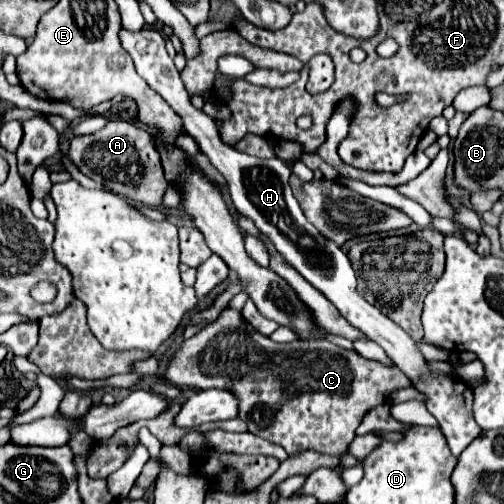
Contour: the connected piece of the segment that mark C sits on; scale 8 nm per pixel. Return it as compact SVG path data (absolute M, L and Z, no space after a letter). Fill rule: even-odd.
M234 309L224 311L214 323L204 327L202 333L180 345L166 369L166 379L176 385L190 385L198 389L228 389L240 401L238 417L248 425L248 431L256 437L282 445L288 455L296 453L298 449L316 449L328 455L344 453L354 437L354 429L362 423L364 413L384 403L384 395L388 401L390 391L408 387L408 377L404 377L400 369L370 361L360 353L346 351L330 341L274 343L254 331L240 317L240 311ZM238 379L252 379L258 381L258 385L230 385Z

